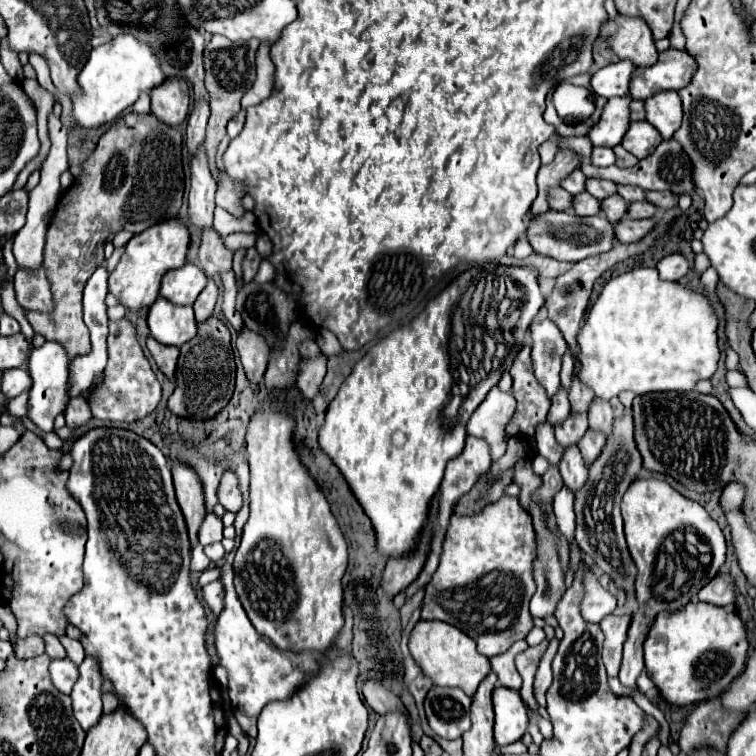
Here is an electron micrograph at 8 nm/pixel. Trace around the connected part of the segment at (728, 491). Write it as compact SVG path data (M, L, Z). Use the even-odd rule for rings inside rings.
M733 482L733 484L727 484L723 494L721 494L721 506L727 506L729 508L735 508L735 506L741 506L745 500L745 486L739 484L739 482Z

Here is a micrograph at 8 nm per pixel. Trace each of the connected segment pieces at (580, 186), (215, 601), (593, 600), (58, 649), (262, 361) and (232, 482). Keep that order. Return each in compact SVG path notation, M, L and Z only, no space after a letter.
M577 168L571 176L567 176L567 178L561 182L561 186L563 186L567 192L571 192L571 194L581 194L581 192L585 192L585 182L587 182L587 176Z
M211 582L207 586L203 586L203 600L209 604L209 608L219 614L221 606L223 606L223 586L221 582Z
M587 570L585 576L585 598L583 598L583 618L587 622L601 622L607 614L613 614L617 608L617 600L611 592L607 592L599 580L595 578L595 574L591 570Z
M45 636L45 644L47 644L47 654L51 658L63 658L65 656L65 648L61 646L61 642L55 636Z
M243 328L237 338L237 350L239 350L241 364L245 368L247 380L253 384L261 384L267 368L267 360L269 360L269 348L265 340L259 334Z
M225 472L217 490L217 498L219 504L223 504L223 508L227 512L239 512L243 500L241 500L241 492L237 486L237 476L233 472Z

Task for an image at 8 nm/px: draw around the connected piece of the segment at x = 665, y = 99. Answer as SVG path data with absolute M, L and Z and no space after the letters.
M675 90L659 92L651 98L645 100L645 112L647 112L647 122L651 122L665 140L673 138L677 128L681 126L681 98Z

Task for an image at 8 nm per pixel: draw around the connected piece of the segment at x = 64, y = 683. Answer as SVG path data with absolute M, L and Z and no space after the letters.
M69 658L53 660L49 666L49 674L57 690L61 690L63 694L71 694L71 688L77 680L77 666Z

